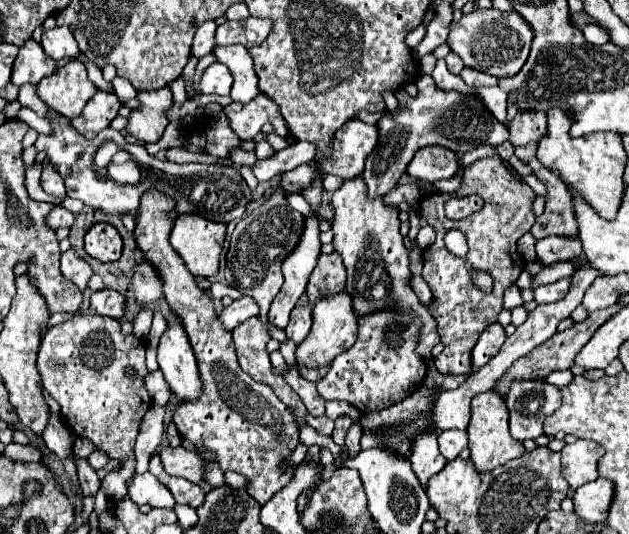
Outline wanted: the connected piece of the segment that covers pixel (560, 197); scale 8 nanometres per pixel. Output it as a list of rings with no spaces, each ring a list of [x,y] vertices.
[[[537,158],[525,162],[533,168],[533,174],[545,184],[547,188],[547,206],[543,214],[536,218],[531,234],[535,238],[547,236],[567,236],[577,238],[579,230],[575,226],[575,212],[573,212],[573,198],[567,190],[567,186],[561,182],[557,174],[553,174],[549,168],[545,168]]]

